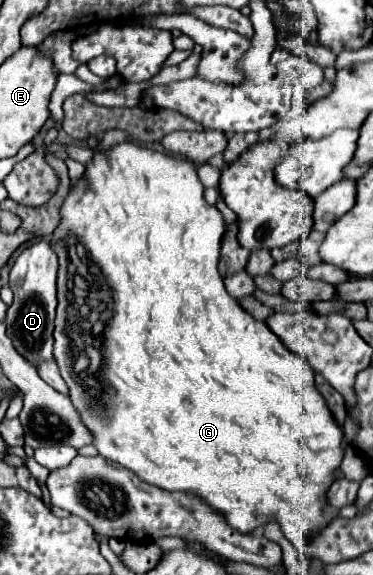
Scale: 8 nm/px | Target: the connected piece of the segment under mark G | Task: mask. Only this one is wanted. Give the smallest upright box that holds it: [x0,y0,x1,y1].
[51,142,345,542]

